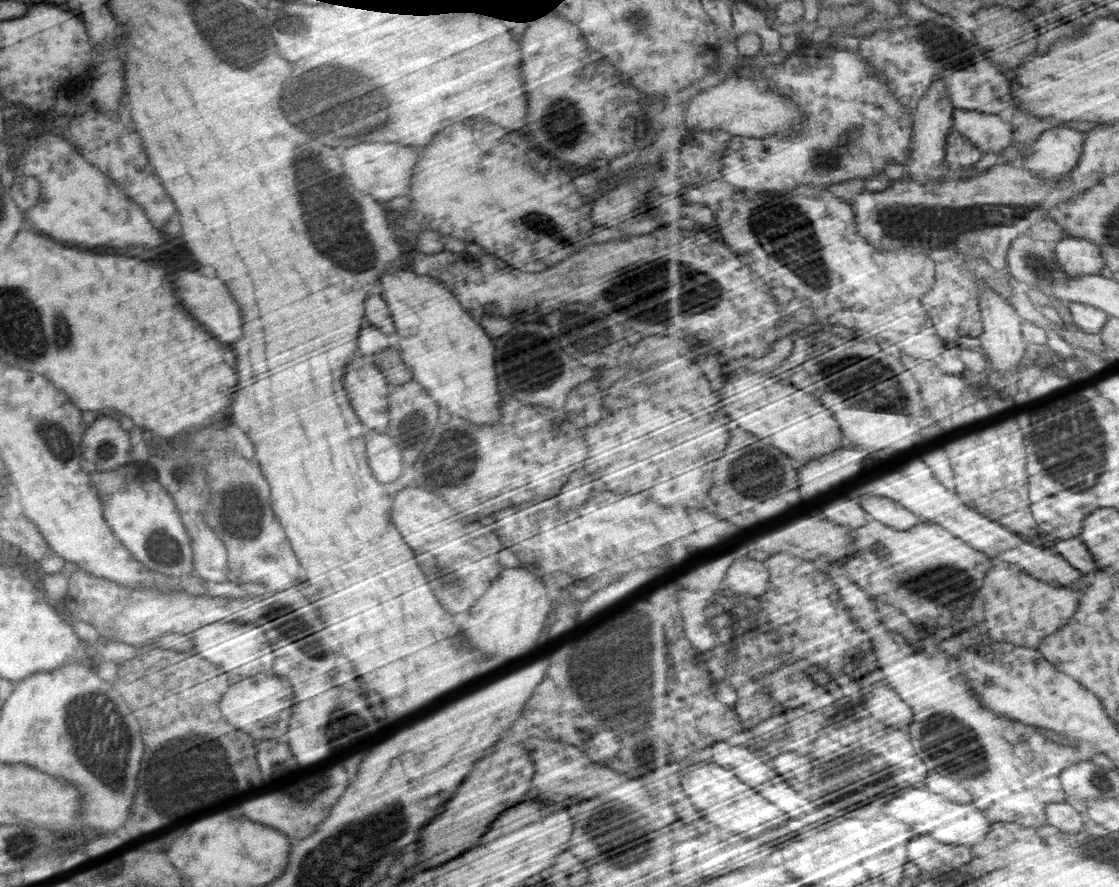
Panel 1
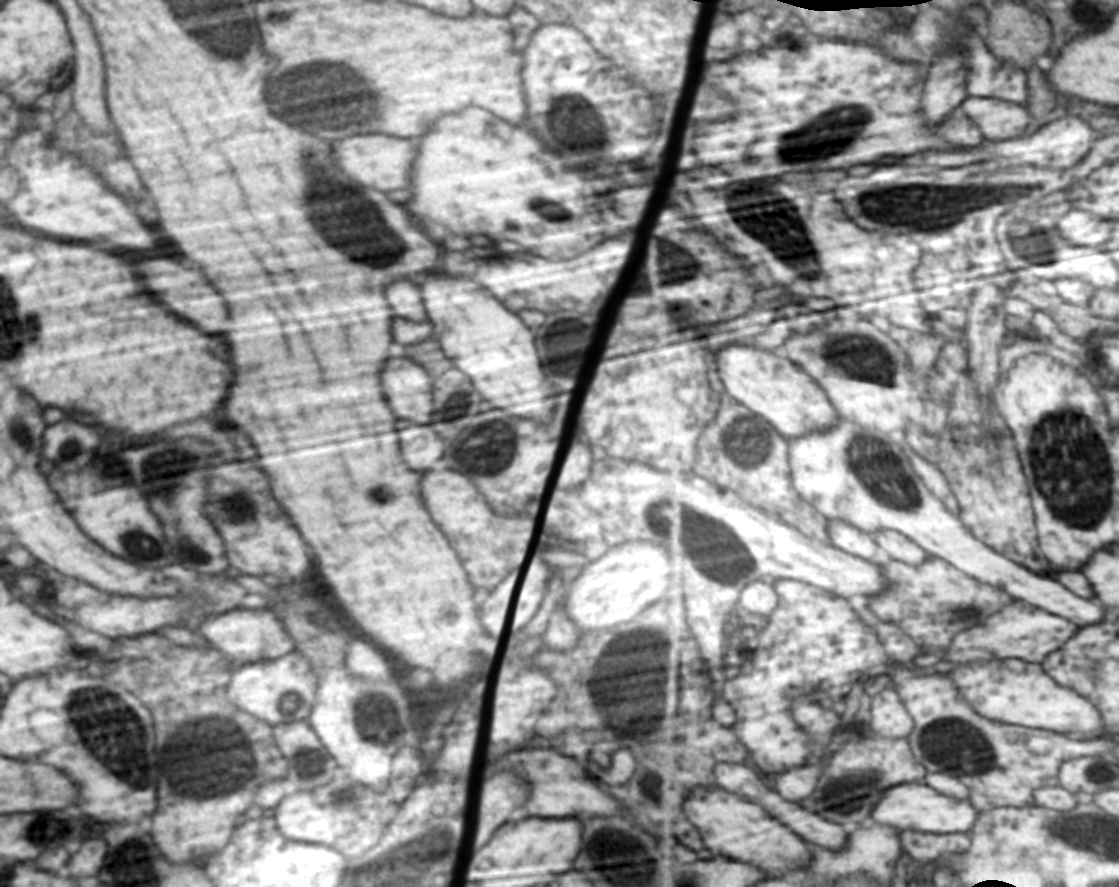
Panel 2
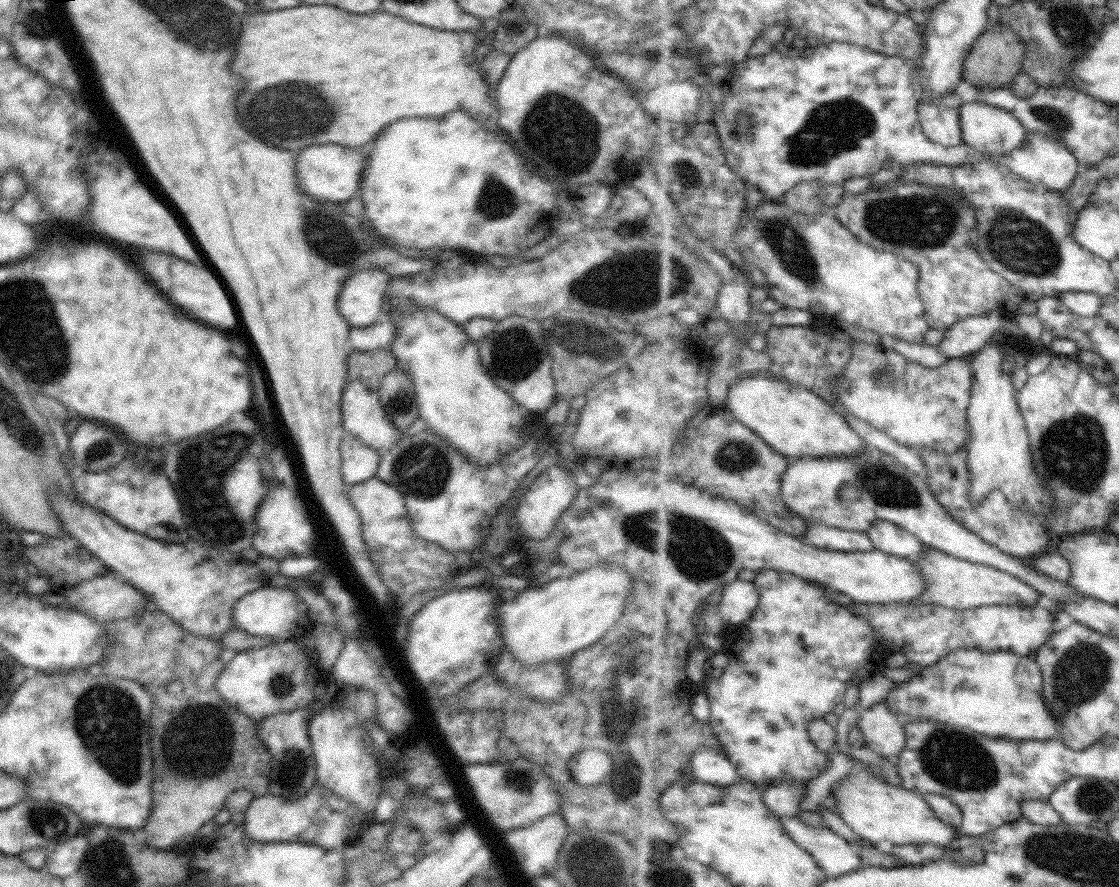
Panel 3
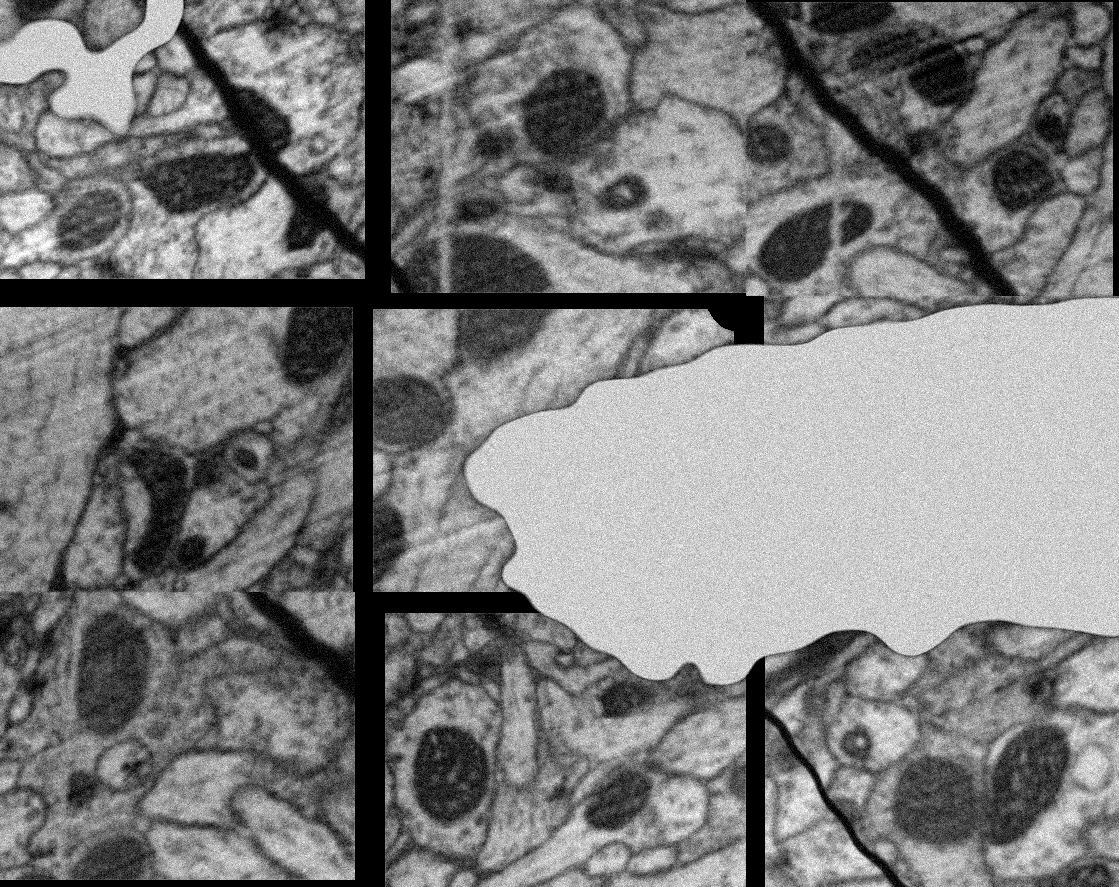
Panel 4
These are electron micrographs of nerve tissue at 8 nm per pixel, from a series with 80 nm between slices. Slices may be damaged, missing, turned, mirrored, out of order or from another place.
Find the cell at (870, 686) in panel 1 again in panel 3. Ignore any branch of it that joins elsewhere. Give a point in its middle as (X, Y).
(883, 733)

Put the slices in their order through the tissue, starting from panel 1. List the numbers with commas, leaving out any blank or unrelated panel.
1, 2, 4, 3

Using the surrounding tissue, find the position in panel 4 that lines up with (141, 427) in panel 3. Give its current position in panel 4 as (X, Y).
(213, 439)

